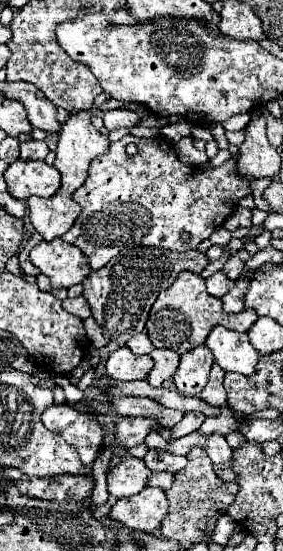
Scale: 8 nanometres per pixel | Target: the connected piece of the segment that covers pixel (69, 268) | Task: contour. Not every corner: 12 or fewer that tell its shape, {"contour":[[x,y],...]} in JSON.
{"contour":[[63,239],[41,241],[31,263],[53,289],[89,277],[87,255]]}

